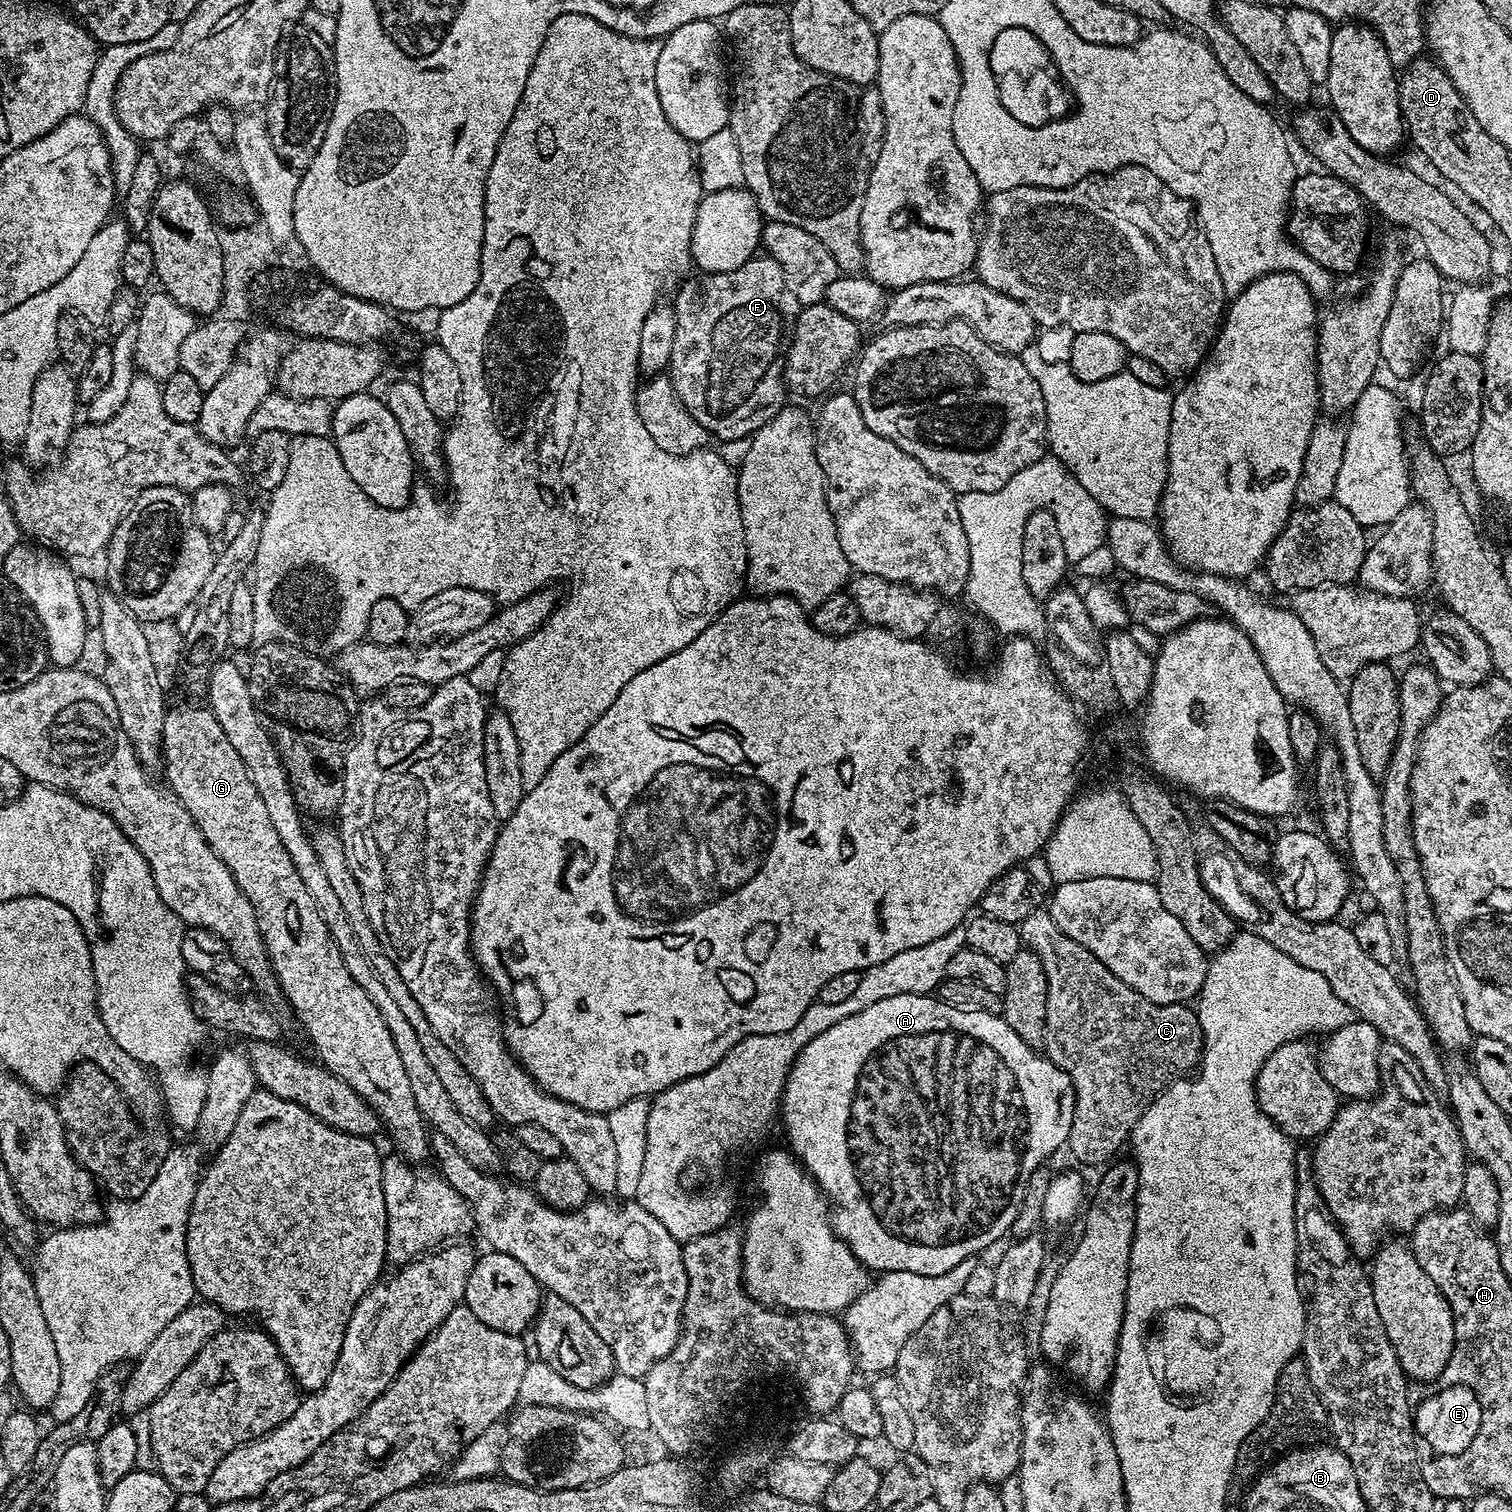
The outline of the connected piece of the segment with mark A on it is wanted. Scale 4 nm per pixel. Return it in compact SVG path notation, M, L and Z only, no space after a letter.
M894 994L894 998L882 998L882 1002L874 1002L874 1006L866 1006L858 1014L850 1014L850 1018L842 1018L842 1022L830 1026L830 1030L822 1030L818 1038L814 1038L798 1054L798 1058L792 1064L792 1069L788 1072L788 1077L784 1083L784 1095L782 1097L782 1116L784 1112L784 1132L788 1135L787 1147L793 1156L804 1165L804 1171L816 1181L820 1191L824 1193L832 1209L830 1219L832 1229L836 1231L837 1236L846 1242L849 1250L855 1254L860 1263L873 1273L881 1274L890 1271L909 1271L913 1274L936 1275L945 1274L946 1270L951 1270L958 1262L971 1256L979 1257L983 1248L991 1246L995 1240L1000 1240L1005 1235L1009 1235L1014 1218L1022 1206L1022 1194L1030 1182L1030 1174L1034 1169L1041 1167L1045 1163L1044 1155L1047 1152L1056 1152L1059 1148L1065 1147L1068 1139L1068 1121L1074 1118L1074 1106L1076 1105L1076 1095L1074 1086L1070 1078L1061 1072L1054 1062L1050 1062L1043 1055L1036 1056L1037 1049L1033 1045L1022 1042L1014 1030L1004 1021L1003 1015L995 1016L989 1012L973 1012L967 1008L959 1007L955 1004L947 1004L946 1001L937 998L935 995L919 996L918 994Z

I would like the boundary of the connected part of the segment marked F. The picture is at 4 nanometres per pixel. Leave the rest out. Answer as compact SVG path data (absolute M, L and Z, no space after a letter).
M755 256L746 261L737 270L724 272L707 272L697 273L693 280L685 279L679 285L680 289L676 292L674 307L676 310L676 325L674 326L674 354L670 354L670 362L667 371L670 373L670 379L682 406L694 414L698 422L713 437L720 440L740 440L751 437L752 433L757 432L774 414L778 414L781 408L785 407L786 385L784 382L784 357L787 355L787 345L791 340L792 327L796 322L797 314L800 312L802 305L797 301L797 296L789 288L788 281L785 278L784 271L778 266L773 259L767 256Z

